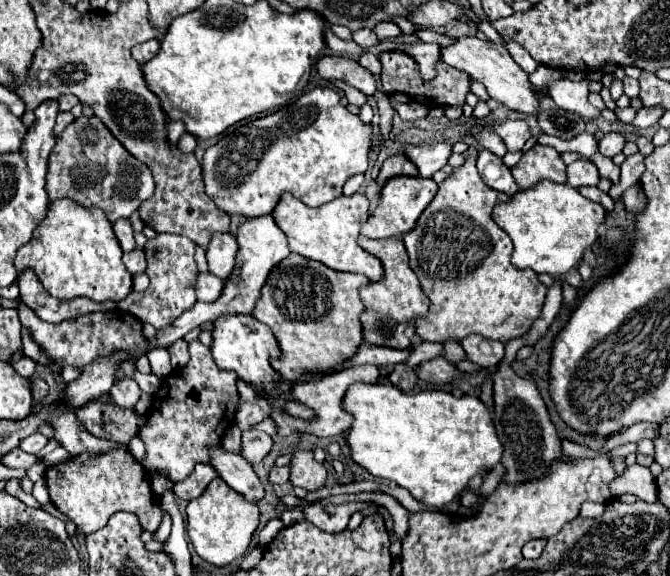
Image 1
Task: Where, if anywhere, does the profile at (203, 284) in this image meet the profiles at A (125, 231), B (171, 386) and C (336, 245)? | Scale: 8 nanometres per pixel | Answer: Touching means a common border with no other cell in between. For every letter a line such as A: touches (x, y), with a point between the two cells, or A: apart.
A: apart
B: apart
C: apart

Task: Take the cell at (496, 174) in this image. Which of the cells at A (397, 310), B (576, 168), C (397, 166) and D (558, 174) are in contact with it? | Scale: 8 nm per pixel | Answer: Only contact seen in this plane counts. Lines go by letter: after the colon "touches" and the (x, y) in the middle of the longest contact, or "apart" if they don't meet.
A: apart
B: apart
C: apart
D: touches (514, 178)

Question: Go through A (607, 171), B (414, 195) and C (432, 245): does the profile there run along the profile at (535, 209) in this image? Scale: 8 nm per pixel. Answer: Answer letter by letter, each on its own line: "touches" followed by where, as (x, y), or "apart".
A: apart
B: apart
C: touches (510, 239)

